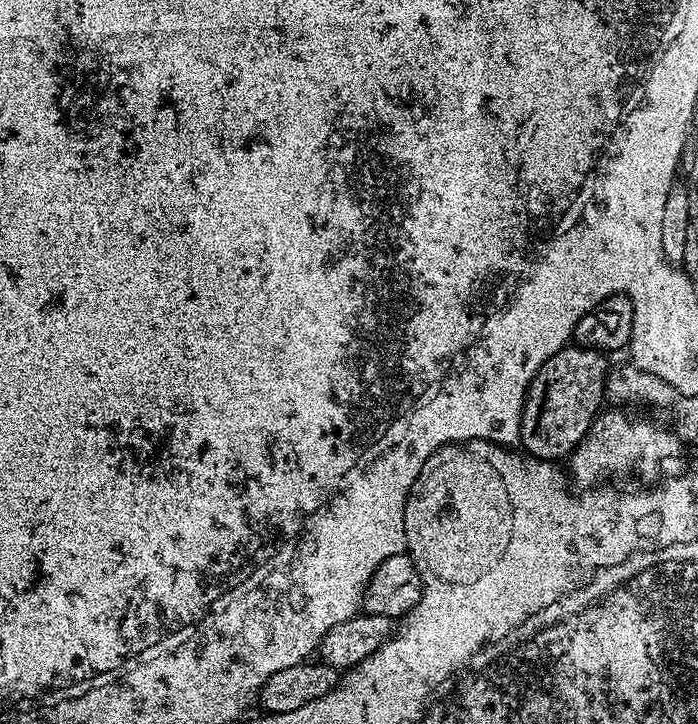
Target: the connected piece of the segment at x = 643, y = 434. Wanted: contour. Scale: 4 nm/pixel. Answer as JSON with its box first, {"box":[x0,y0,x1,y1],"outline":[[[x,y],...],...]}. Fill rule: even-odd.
{"box":[567,410,682,490],"outline":[[[604,410],[597,415],[584,440],[567,461],[571,483],[576,483],[577,489],[591,490],[601,482],[612,482],[615,476],[628,476],[631,472],[636,476],[652,476],[663,460],[678,455],[682,449],[682,441],[671,427],[663,428],[652,420],[631,416],[628,410],[612,411],[616,412]]]}

